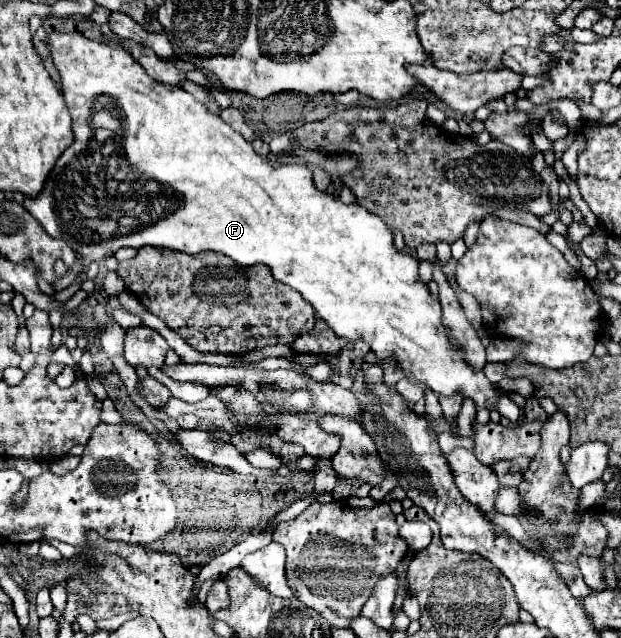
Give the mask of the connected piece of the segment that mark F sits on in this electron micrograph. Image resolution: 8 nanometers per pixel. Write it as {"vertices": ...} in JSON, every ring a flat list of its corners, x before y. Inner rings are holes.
{"vertices":[[50,33,48,39,46,39,46,43,50,45,50,57,54,61,54,67,56,67,58,75,60,75,60,83,62,83,66,105,68,105,70,115,72,115,72,131,74,131,74,143,58,157,58,161,56,161,54,169,50,171,50,175,48,175,46,185,42,187,42,191,36,197,24,197,24,207,40,221,40,225,48,231,50,237,68,241,74,247,74,251,80,253,84,257,84,261,88,261,88,263,90,261,98,261,98,259,106,257,108,253,116,253,120,247,136,247,136,249,140,249,140,247,146,247,146,245,160,247,160,249,172,249,172,251,186,251,190,255,196,255,196,253,202,253,202,251,216,251,216,253,232,257,240,265,264,263,264,265,270,267,274,279,278,279,280,283,292,287,306,301,310,301,312,307,316,309,316,315,320,319,324,319,334,329,334,333,338,337,344,337,348,341,356,341,356,339,370,341,372,352,376,353,378,359,396,357,396,361,402,365,402,369,404,369,406,375,414,377,416,381,426,383,436,393,452,395,454,391,460,389,466,397,472,397,476,401,476,405,484,405,488,409,498,409,500,415,508,417,510,421,518,419,518,405,514,401,510,401,506,395,498,397,498,393,494,391,494,385,484,377,484,373,474,375,474,371,466,365,466,361,462,359,462,349,458,349,458,347,454,347,454,345,448,343,448,331,440,323,440,317,442,317,440,301,432,299,428,287,418,281,418,261,414,257,410,257,408,253,398,253,394,249,394,245,392,245,394,235,392,235,392,231,386,227,386,223,378,215,374,215,374,213,370,213,364,207,358,207,354,203,352,205,344,205,336,195,318,191,314,187,314,183,312,183,312,171,308,169,306,163,284,163,280,167,274,167,274,165,262,161,258,157,258,153,254,151,254,147,240,133,236,133,230,125,226,125,218,115,212,115,200,101,196,101,184,89,174,87,174,85,166,85,166,83,160,83,160,81,152,79,124,49,90,41,84,35,80,35,80,33,72,33,72,35],[102,107,104,109,112,109,110,113,116,113,116,117,122,119,120,121,120,127,124,131,122,137,120,137,120,143,122,143,122,153,120,155,122,155,122,159,116,159,118,165,112,165,112,161,104,161,106,165,102,165,102,161,98,157,92,157,94,143,96,143,94,127,92,127,92,117,94,117,94,111,102,109]]}

